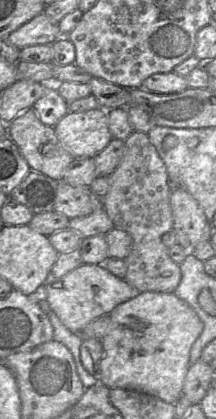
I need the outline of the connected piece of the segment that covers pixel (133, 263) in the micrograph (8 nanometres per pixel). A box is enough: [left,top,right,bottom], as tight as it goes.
[101,131,181,293]

